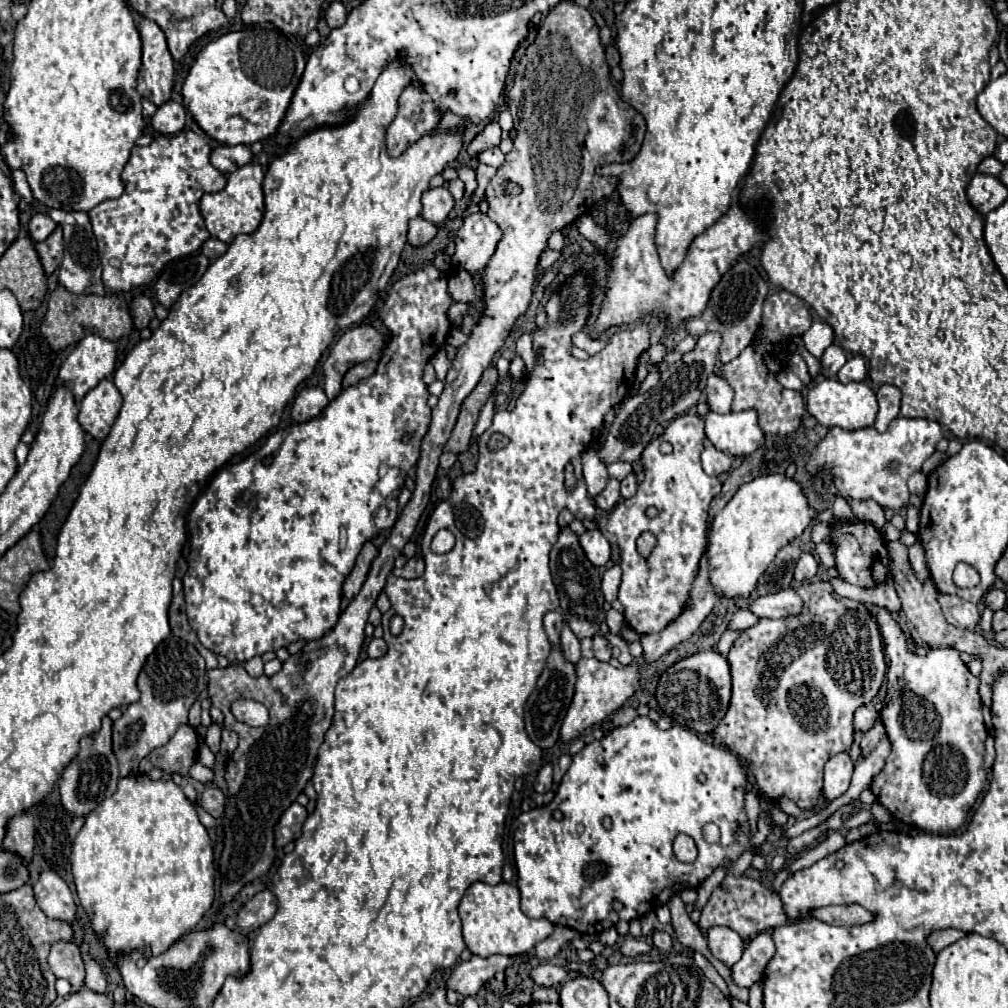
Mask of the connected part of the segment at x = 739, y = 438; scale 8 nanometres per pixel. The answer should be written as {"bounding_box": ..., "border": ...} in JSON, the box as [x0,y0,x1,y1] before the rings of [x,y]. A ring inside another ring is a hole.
{"bounding_box":[705,411,763,457],"border":[[[709,411],[705,417],[707,439],[731,457],[745,457],[763,445],[763,431],[757,423],[757,413],[741,411],[719,415]]]}

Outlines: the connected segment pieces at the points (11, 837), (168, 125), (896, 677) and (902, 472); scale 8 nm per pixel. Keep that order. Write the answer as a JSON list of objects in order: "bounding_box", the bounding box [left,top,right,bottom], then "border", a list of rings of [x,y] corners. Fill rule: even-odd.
[{"bounding_box":[3,813,35,865],"border":[[[23,813],[21,817],[13,817],[13,821],[9,821],[9,833],[5,835],[3,849],[19,855],[25,861],[25,865],[29,865],[33,861],[33,845],[35,845],[33,837],[35,827],[31,813]]]},{"bounding_box":[151,101,185,135],"border":[[[175,101],[163,103],[157,109],[157,113],[153,115],[151,125],[155,131],[159,131],[163,135],[173,135],[173,133],[181,131],[185,125],[185,107]]]},{"bounding_box":[871,607,987,835],"border":[[[875,607],[875,621],[877,621],[879,629],[881,629],[881,637],[883,637],[883,643],[885,643],[885,659],[889,661],[889,685],[887,685],[887,697],[885,697],[885,699],[887,699],[887,705],[885,705],[885,709],[881,711],[881,717],[883,717],[883,725],[885,725],[887,737],[889,737],[889,741],[891,741],[891,753],[889,753],[889,757],[887,757],[885,769],[883,769],[883,771],[875,777],[875,781],[871,783],[871,791],[875,793],[875,797],[879,799],[879,803],[889,809],[889,813],[891,813],[895,819],[901,819],[903,823],[907,823],[907,825],[911,825],[911,827],[915,827],[915,829],[919,829],[919,831],[925,831],[925,833],[937,833],[937,835],[953,833],[953,831],[957,831],[957,829],[965,823],[965,819],[967,819],[971,807],[975,805],[979,793],[983,791],[983,785],[985,785],[985,779],[987,779],[987,771],[985,771],[985,767],[983,767],[987,729],[985,729],[985,725],[983,725],[981,699],[979,699],[979,693],[977,693],[979,679],[969,673],[967,665],[961,661],[961,657],[959,657],[959,653],[957,653],[955,649],[949,649],[949,647],[945,647],[945,649],[933,649],[933,651],[929,651],[927,655],[923,655],[923,657],[919,657],[919,655],[915,655],[915,653],[909,653],[909,651],[907,651],[905,637],[903,637],[903,633],[901,633],[899,625],[891,619],[891,615],[889,615],[887,609]],[[925,763],[927,763],[927,777],[925,777],[925,783],[923,783],[923,765],[925,765]]]},{"bounding_box":[807,417,943,533],"border":[[[897,417],[891,421],[889,429],[885,433],[879,433],[875,427],[865,427],[859,431],[845,431],[841,427],[831,427],[829,433],[825,435],[825,439],[813,449],[809,461],[807,461],[807,473],[811,477],[811,485],[813,491],[823,499],[823,501],[831,501],[835,497],[843,497],[845,501],[849,499],[859,499],[859,501],[877,501],[883,509],[907,509],[905,521],[907,521],[907,531],[917,533],[917,525],[919,525],[919,509],[911,505],[909,497],[909,489],[907,489],[907,479],[921,471],[923,463],[935,453],[935,445],[941,441],[943,431],[941,425],[937,421],[929,421],[929,419],[907,419],[907,417]]]}]

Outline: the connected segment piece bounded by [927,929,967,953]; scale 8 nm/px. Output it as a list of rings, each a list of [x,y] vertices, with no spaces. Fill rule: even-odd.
[[[943,929],[943,931],[931,933],[927,941],[929,941],[929,945],[933,947],[933,951],[939,953],[939,951],[943,951],[945,947],[949,947],[949,945],[957,943],[959,939],[963,939],[965,935],[967,935],[967,933],[965,933],[965,931],[959,931],[959,929]]]

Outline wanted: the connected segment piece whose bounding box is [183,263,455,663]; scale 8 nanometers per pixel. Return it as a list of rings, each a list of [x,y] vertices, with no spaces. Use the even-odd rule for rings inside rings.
[[[427,263],[413,273],[405,275],[403,279],[395,281],[389,289],[389,295],[379,311],[381,323],[389,329],[389,341],[383,349],[383,355],[379,359],[379,365],[375,373],[367,379],[357,381],[355,385],[343,389],[329,405],[321,411],[311,421],[291,425],[287,429],[279,429],[271,433],[265,443],[251,453],[247,459],[243,459],[237,465],[227,465],[215,473],[215,477],[209,481],[207,489],[197,497],[193,503],[189,515],[187,515],[187,529],[189,529],[189,539],[191,539],[191,553],[189,553],[189,569],[183,577],[183,591],[185,591],[185,601],[187,601],[187,617],[191,629],[197,633],[199,641],[211,649],[215,655],[223,655],[229,659],[229,663],[245,663],[257,655],[265,655],[269,651],[279,651],[281,647],[289,647],[295,641],[315,641],[321,639],[329,629],[339,619],[341,613],[341,585],[351,573],[355,559],[361,551],[361,547],[371,541],[375,535],[379,535],[385,529],[391,529],[399,517],[399,491],[405,487],[405,479],[411,467],[417,465],[421,457],[421,445],[423,437],[429,429],[431,423],[431,407],[427,405],[429,399],[429,389],[427,383],[423,381],[423,371],[425,365],[431,361],[431,357],[441,349],[445,343],[451,323],[447,317],[447,311],[451,305],[455,305],[453,297],[447,291],[447,281],[449,281],[451,271],[441,271],[433,263]],[[405,433],[413,433],[411,441],[403,441]]]

